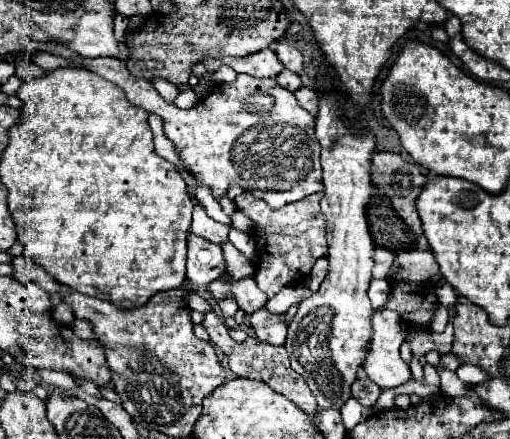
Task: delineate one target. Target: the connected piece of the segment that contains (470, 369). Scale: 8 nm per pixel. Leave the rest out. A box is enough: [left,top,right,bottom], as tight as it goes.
[457,365,485,385]

